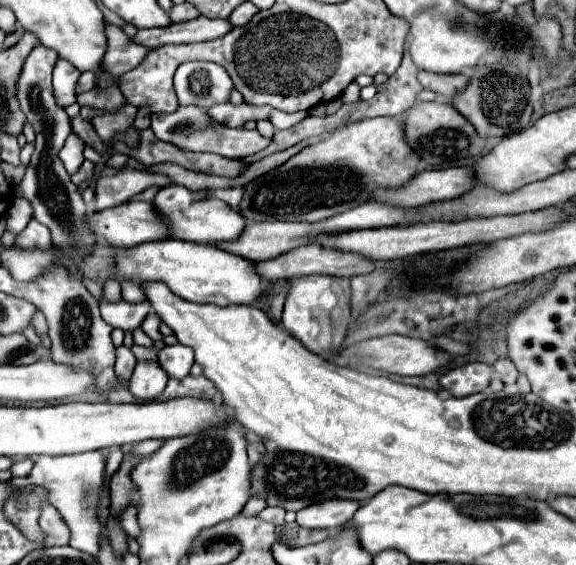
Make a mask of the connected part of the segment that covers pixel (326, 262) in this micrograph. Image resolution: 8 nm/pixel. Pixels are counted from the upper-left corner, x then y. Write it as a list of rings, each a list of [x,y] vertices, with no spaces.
[[[303,245],[297,247],[295,251],[287,251],[275,259],[255,263],[257,275],[265,281],[279,281],[279,279],[293,279],[293,277],[303,277],[303,275],[335,275],[335,277],[353,277],[361,273],[371,273],[375,269],[375,261],[371,259],[359,259],[359,255],[343,255],[343,251],[323,251],[323,247],[315,245]]]

